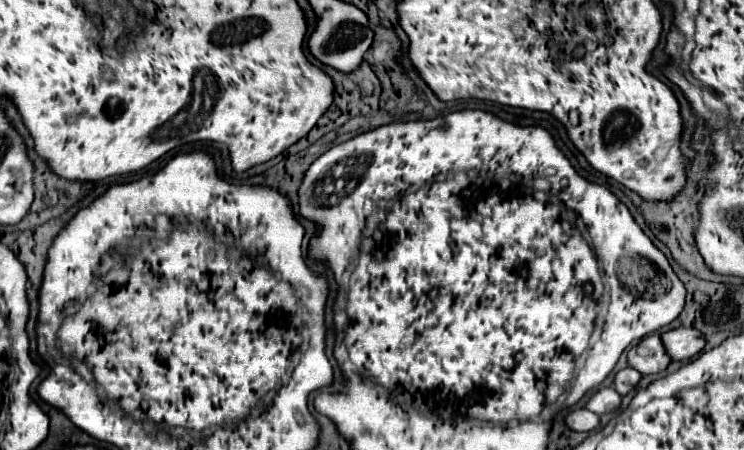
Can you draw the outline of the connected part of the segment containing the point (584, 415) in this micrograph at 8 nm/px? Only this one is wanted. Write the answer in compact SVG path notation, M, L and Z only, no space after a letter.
M576 409L566 417L566 423L574 431L594 431L600 427L600 417L586 409Z

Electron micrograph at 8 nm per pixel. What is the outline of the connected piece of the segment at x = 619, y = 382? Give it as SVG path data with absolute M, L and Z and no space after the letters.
M626 367L622 371L616 373L616 379L614 379L614 387L620 391L620 395L626 395L630 393L642 379L642 373L634 371L632 367Z

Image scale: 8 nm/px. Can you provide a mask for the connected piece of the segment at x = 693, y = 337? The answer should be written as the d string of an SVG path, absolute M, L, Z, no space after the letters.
M680 327L662 333L666 353L672 361L688 361L706 347L706 337L698 329Z

